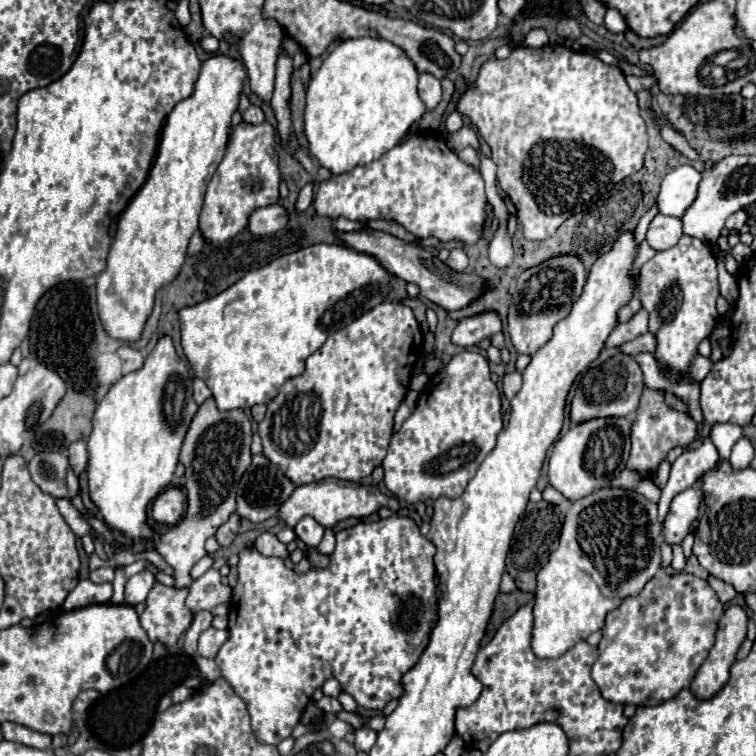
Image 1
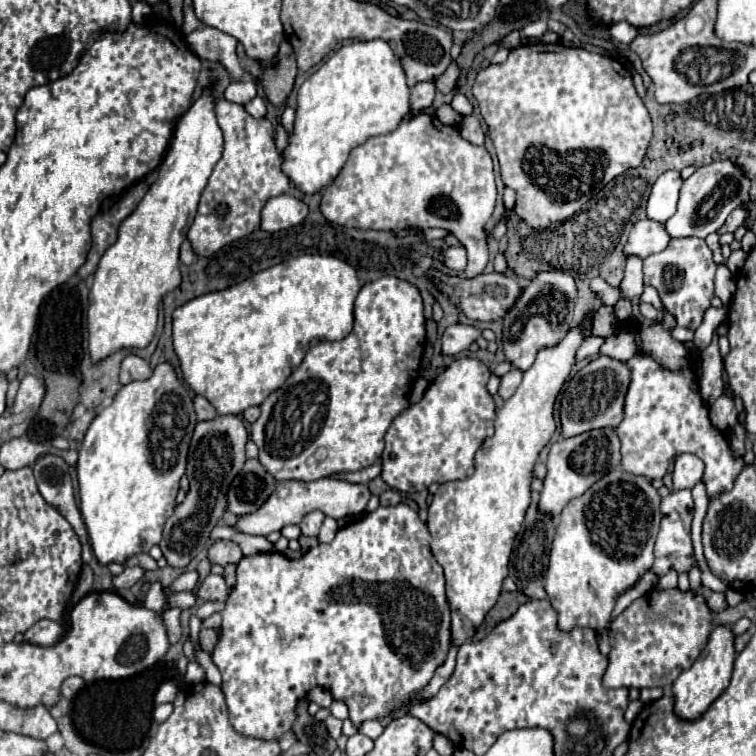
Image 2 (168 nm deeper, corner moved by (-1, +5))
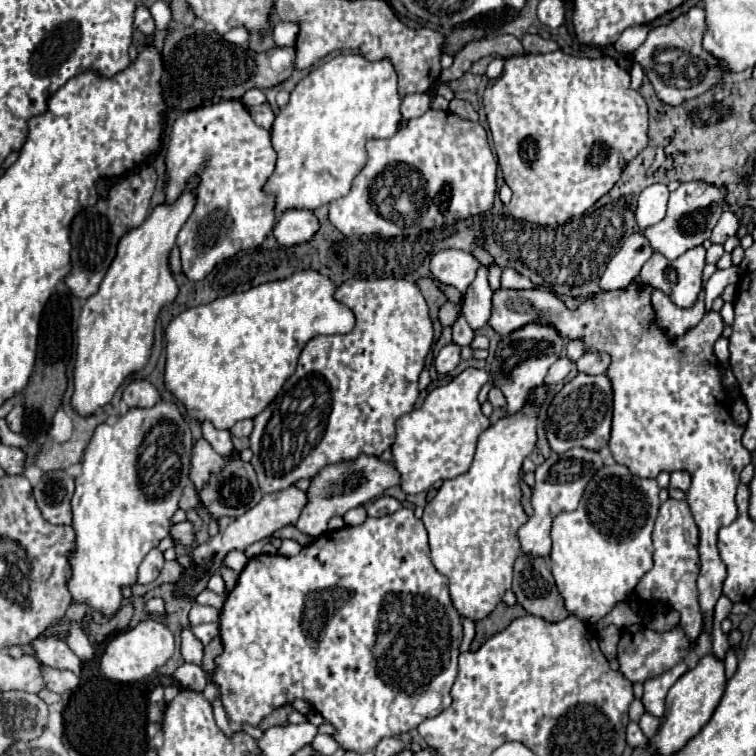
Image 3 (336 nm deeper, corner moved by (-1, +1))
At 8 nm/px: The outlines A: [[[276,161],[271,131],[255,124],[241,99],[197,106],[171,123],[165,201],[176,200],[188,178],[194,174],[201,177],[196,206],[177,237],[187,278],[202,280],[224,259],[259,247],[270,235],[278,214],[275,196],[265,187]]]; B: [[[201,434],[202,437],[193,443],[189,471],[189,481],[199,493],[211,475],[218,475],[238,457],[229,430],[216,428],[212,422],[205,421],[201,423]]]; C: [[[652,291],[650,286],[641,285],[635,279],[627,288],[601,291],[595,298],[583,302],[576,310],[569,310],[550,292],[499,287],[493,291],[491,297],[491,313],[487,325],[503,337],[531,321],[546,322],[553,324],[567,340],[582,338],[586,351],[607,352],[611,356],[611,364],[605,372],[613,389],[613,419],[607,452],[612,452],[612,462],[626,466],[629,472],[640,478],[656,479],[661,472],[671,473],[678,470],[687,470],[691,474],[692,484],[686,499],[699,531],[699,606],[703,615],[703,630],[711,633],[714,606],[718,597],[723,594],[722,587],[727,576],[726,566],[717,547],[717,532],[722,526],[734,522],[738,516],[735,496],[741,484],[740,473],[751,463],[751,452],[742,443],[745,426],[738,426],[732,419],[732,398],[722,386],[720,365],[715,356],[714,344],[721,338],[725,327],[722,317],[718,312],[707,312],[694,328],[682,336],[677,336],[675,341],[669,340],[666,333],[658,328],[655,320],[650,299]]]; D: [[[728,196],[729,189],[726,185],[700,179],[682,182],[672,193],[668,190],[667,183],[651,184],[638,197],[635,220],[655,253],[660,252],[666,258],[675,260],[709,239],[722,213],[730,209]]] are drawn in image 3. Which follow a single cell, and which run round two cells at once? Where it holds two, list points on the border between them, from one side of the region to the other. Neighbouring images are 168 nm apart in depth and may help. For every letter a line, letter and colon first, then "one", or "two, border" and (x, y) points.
A: one
B: two, border (202, 437), (223, 455), (228, 454), (232, 450), (235, 451)
C: one
D: two, border (671, 193), (668, 197), (665, 215), (656, 223), (642, 230)

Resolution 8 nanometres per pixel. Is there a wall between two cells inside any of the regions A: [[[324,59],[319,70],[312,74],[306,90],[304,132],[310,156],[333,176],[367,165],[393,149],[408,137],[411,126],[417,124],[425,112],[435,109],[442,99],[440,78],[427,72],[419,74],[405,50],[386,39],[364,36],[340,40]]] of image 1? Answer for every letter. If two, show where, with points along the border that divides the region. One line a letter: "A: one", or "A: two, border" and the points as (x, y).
A: two, border (420, 74), (417, 78), (417, 94), (427, 110)

